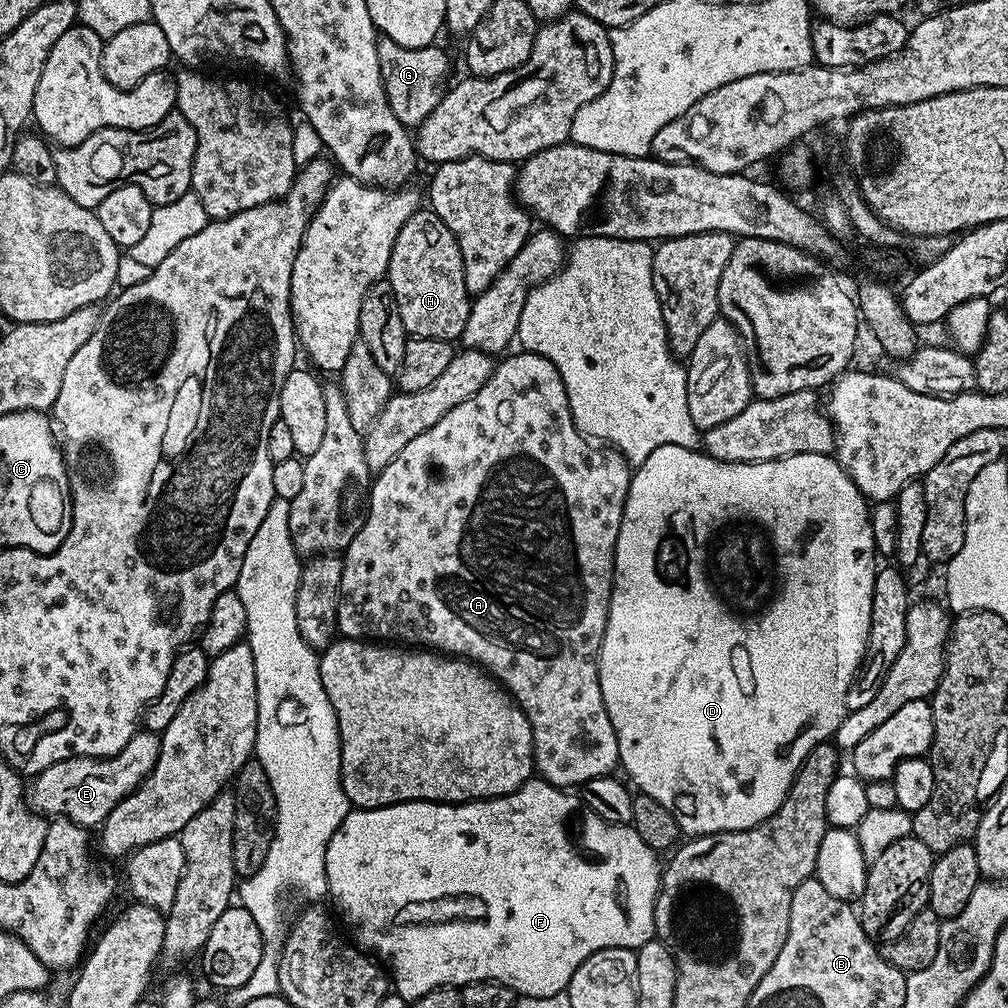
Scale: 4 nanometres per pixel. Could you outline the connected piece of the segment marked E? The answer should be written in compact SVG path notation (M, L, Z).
M138 730L126 746L113 756L97 758L79 756L62 762L54 762L46 770L42 770L31 781L26 792L26 800L35 811L48 818L73 820L83 828L95 829L104 823L104 819L131 792L140 787L142 781L154 770L156 759L160 753L160 737L155 732Z

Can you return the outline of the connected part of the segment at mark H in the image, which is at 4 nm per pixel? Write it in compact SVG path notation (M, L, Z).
M415 212L406 226L398 230L386 279L409 337L453 342L463 337L472 300L466 290L462 250L458 250L456 235L440 221L436 212Z

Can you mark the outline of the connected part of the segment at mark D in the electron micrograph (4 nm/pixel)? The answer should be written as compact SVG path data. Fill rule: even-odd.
M658 446L646 462L642 462L632 472L632 481L628 487L628 497L624 503L622 526L618 530L618 542L614 554L614 574L612 575L612 597L608 607L608 621L600 647L600 665L598 678L602 686L602 702L606 706L606 714L610 714L610 726L614 726L614 734L618 738L619 767L624 768L623 775L641 793L649 795L660 802L677 820L677 826L685 837L709 836L715 832L737 832L758 826L766 818L770 818L782 806L802 762L814 750L814 746L831 741L835 737L838 726L846 715L846 694L856 678L864 655L868 649L870 634L870 610L874 594L874 578L878 571L876 564L876 540L872 537L872 520L868 517L869 501L858 490L858 486L848 476L848 471L840 465L835 455L826 452L799 452L781 460L763 460L757 464L731 464L725 460L715 460L703 450L693 450L682 446Z

